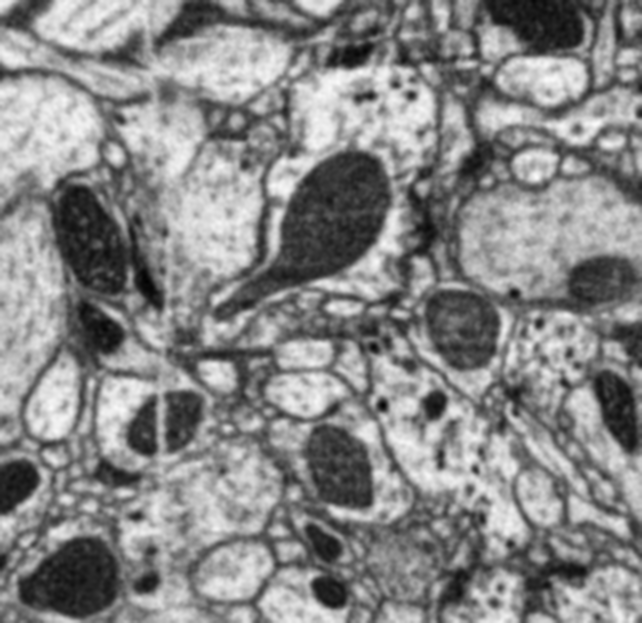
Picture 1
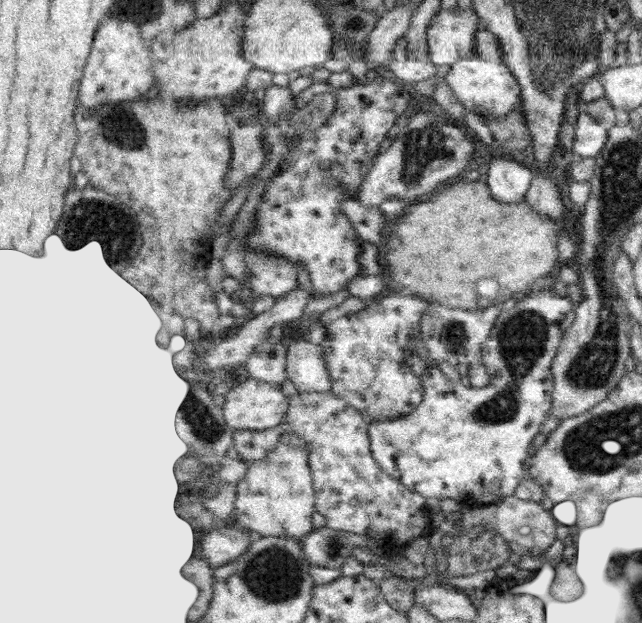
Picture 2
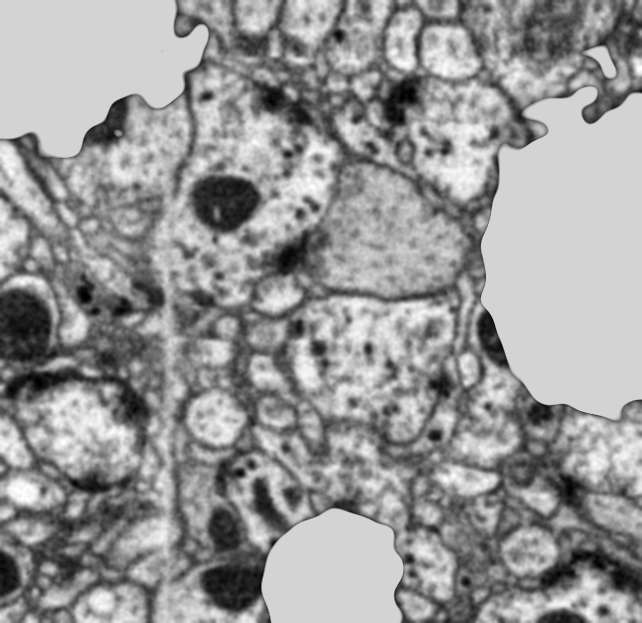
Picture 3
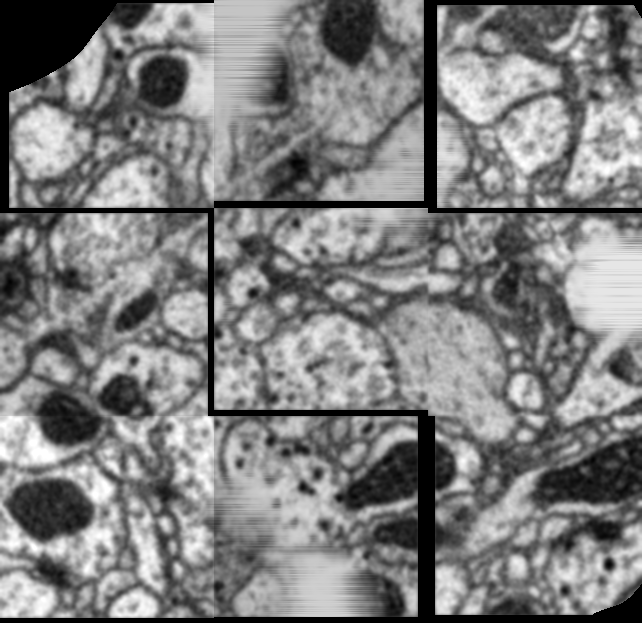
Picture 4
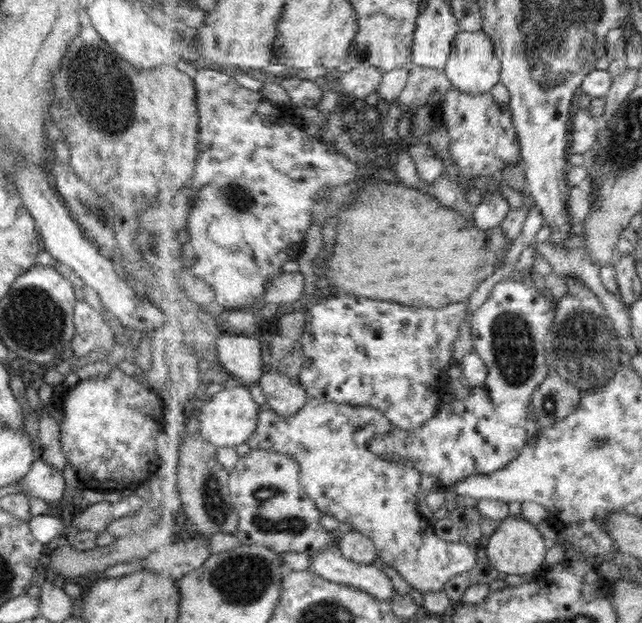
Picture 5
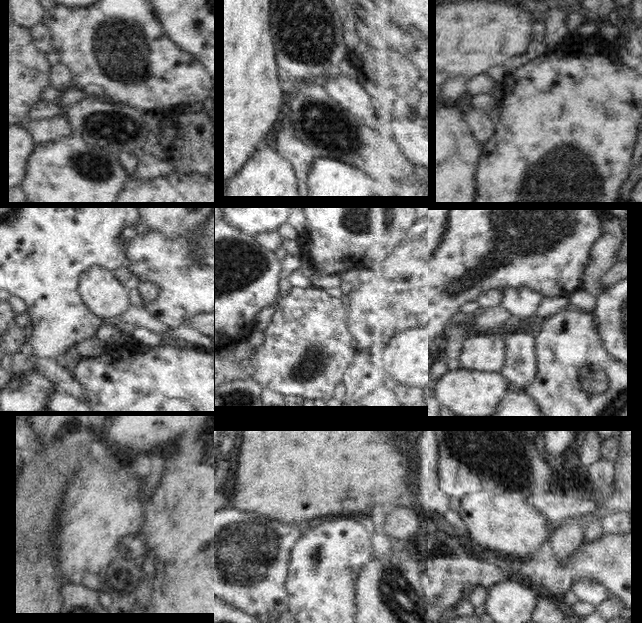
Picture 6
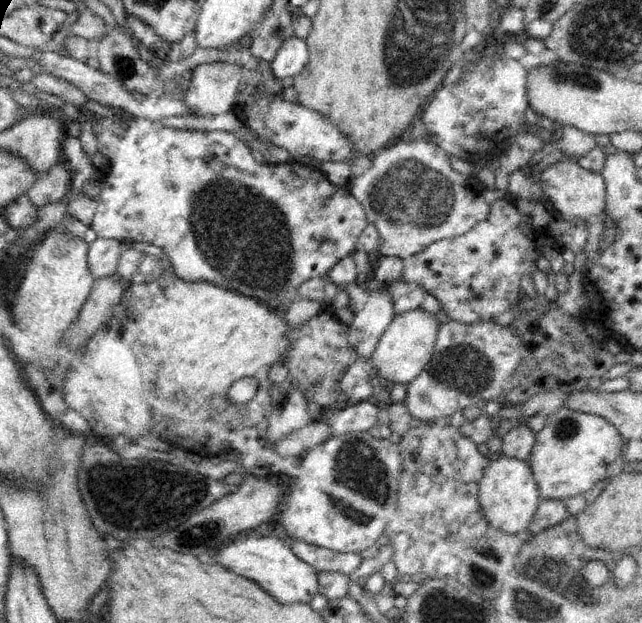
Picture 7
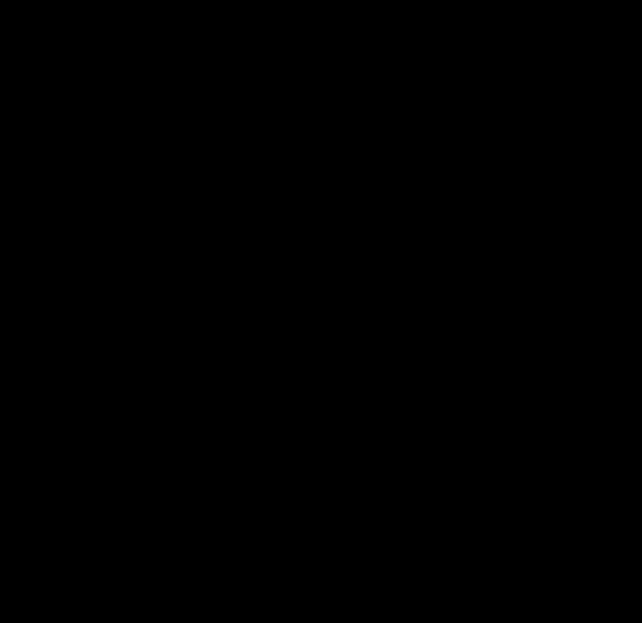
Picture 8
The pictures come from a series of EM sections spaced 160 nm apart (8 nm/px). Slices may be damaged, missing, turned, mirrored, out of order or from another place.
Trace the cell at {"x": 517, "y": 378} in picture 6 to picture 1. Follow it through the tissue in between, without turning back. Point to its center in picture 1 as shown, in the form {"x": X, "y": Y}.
{"x": 352, "y": 365}

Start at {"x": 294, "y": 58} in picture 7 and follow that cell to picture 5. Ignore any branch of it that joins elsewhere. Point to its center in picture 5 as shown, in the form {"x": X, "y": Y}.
{"x": 491, "y": 212}

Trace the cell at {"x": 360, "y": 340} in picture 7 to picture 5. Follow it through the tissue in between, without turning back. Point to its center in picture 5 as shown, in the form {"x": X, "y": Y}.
{"x": 245, "y": 358}

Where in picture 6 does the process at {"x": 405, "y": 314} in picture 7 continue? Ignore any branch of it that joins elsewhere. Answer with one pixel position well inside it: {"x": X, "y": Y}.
{"x": 466, "y": 393}

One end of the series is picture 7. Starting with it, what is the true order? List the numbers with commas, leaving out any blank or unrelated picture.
7, 1, 6, 2, 4, 5, 3

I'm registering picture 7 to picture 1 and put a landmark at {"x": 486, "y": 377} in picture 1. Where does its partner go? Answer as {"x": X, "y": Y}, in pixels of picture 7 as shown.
{"x": 462, "y": 194}

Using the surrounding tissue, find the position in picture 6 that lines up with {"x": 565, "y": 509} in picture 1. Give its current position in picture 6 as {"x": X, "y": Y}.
{"x": 133, "y": 296}

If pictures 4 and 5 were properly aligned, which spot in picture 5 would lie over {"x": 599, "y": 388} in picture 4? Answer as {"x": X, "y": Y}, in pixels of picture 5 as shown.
{"x": 541, "y": 126}

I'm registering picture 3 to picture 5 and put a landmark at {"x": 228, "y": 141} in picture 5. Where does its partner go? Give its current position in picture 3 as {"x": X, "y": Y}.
{"x": 231, "y": 146}

